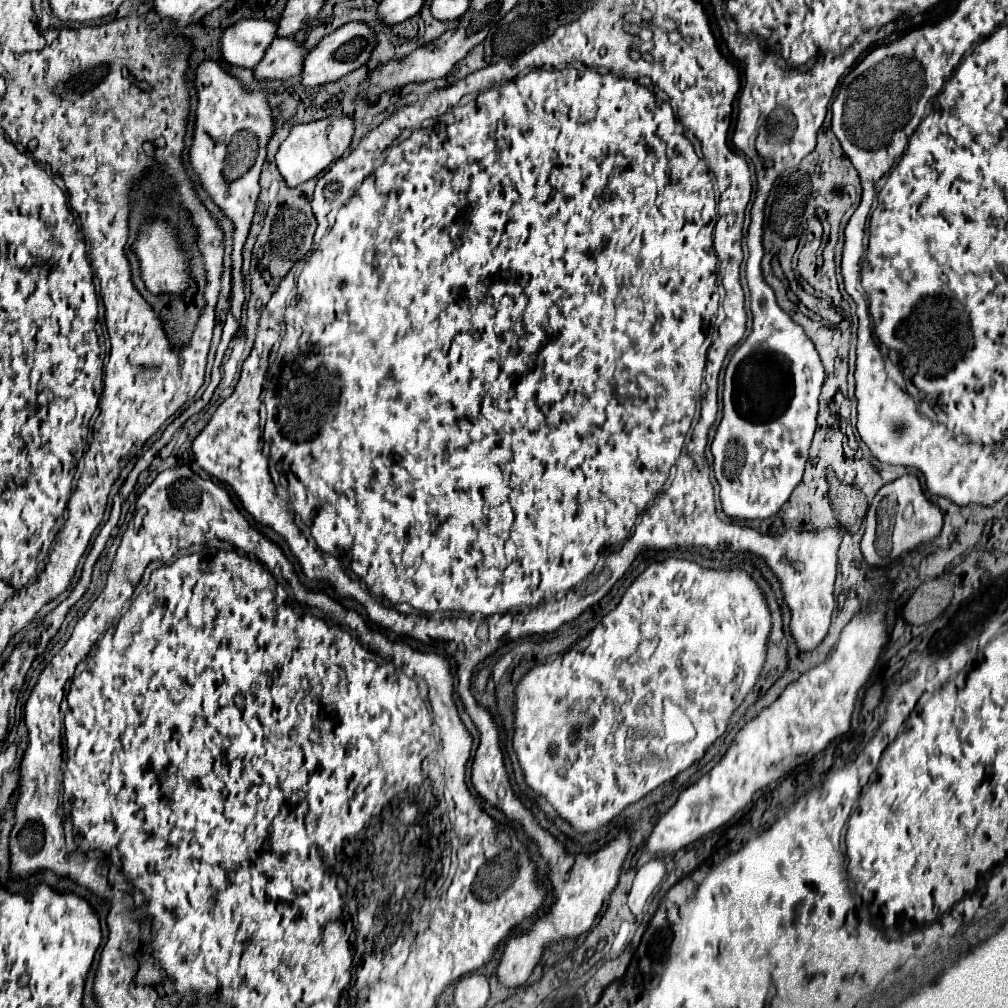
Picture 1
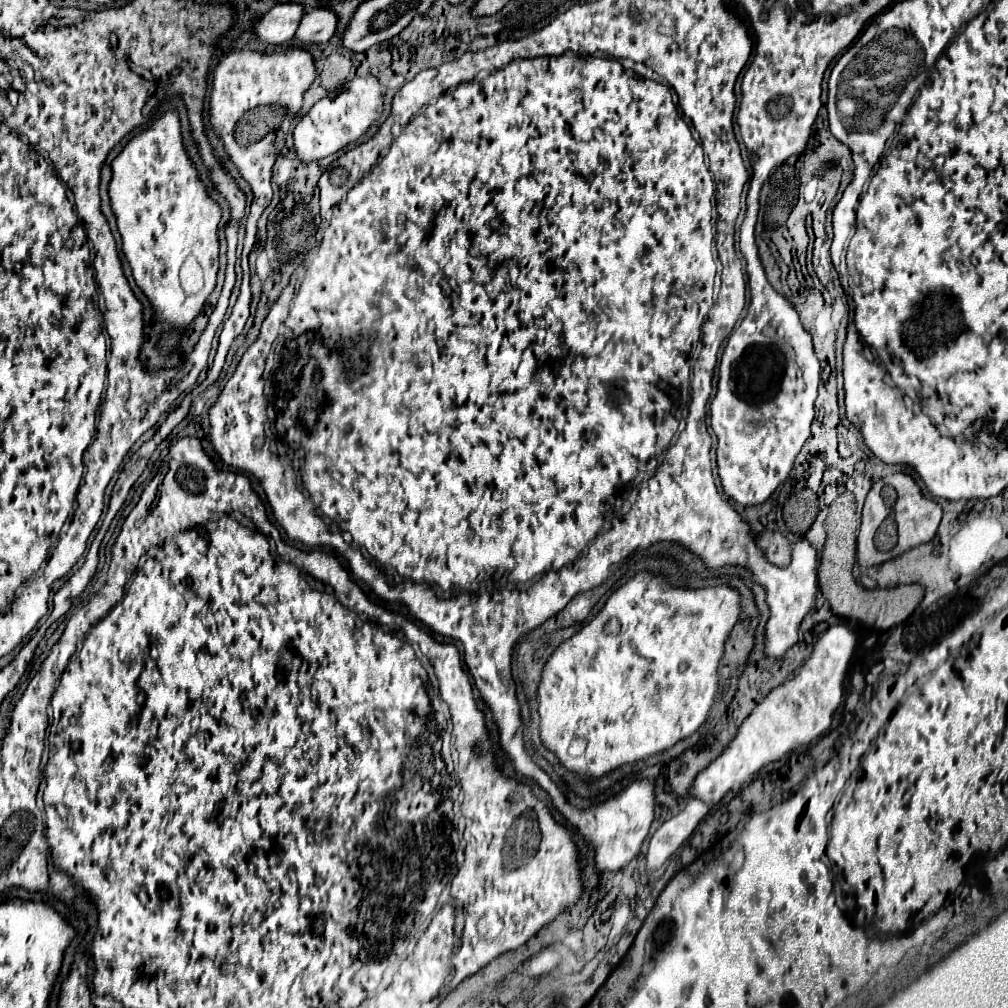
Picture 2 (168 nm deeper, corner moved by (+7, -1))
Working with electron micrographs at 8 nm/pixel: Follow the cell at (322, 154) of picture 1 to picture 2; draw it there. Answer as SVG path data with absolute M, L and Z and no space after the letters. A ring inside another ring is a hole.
M364 77L350 81L350 89L336 91L338 95L320 99L302 119L298 119L292 137L294 137L294 151L296 159L302 167L308 167L314 161L320 161L336 151L340 151L344 145L356 141L366 133L366 129L380 117L382 113L382 87L378 79Z

